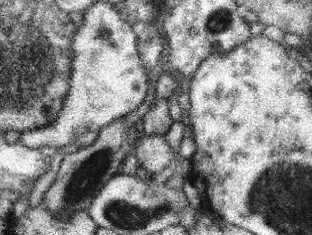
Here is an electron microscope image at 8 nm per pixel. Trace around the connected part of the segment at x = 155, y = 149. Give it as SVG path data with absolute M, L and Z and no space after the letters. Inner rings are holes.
M145 135L135 143L135 148L138 164L153 175L159 174L174 160L175 154L165 135Z

